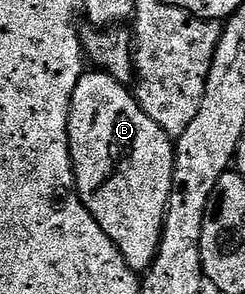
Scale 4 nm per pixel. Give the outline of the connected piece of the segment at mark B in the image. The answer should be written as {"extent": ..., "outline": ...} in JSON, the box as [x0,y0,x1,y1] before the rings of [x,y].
{"extent":[69,69,175,273],"outline":[[[100,69],[94,70],[92,73],[94,75],[82,74],[81,79],[75,85],[75,93],[71,97],[71,109],[69,110],[69,152],[73,162],[73,176],[77,182],[77,192],[81,198],[81,203],[87,205],[91,217],[95,217],[95,221],[99,221],[103,233],[107,233],[107,237],[111,237],[111,241],[119,249],[119,253],[123,253],[123,261],[127,261],[127,265],[133,271],[144,273],[155,261],[157,250],[161,244],[161,230],[165,224],[165,211],[169,207],[169,198],[173,188],[175,143],[162,127],[155,125],[155,121],[151,121],[151,117],[147,117],[147,113],[143,113],[143,109],[137,104],[134,92],[126,84],[120,83],[118,79],[105,74]]]}

